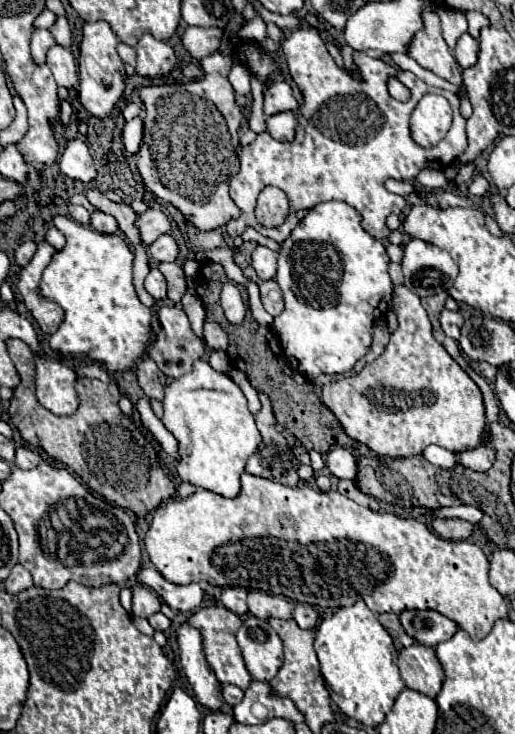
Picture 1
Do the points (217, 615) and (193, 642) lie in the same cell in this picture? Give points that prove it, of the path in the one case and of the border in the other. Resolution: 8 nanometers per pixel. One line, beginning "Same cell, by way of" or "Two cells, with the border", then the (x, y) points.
Two cells, with the border (185, 619), (203, 635), (204, 653), (207, 662), (215, 671), (217, 680), (220, 683)

